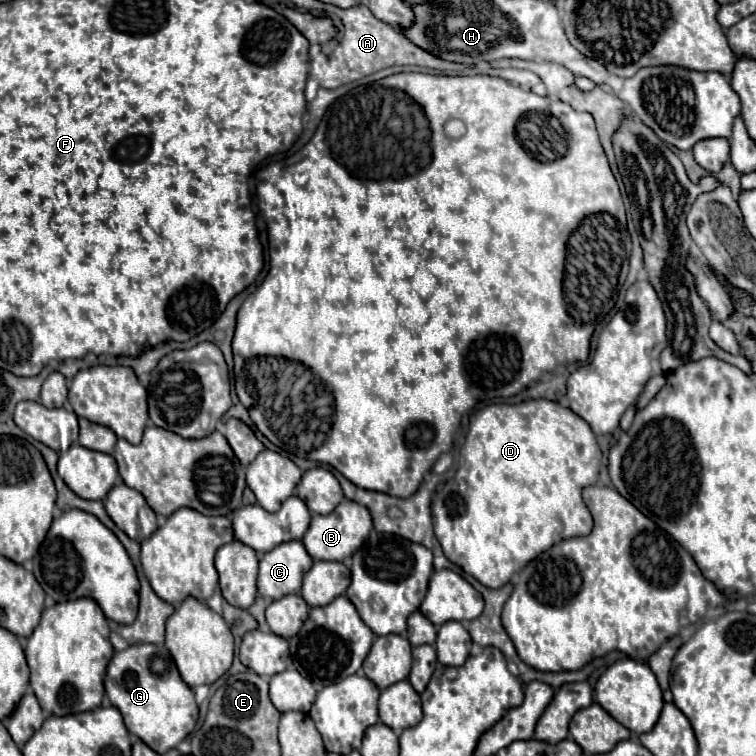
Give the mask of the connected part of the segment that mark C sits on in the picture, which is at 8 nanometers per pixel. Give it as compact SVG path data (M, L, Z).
M287 541L263 553L259 559L257 593L263 599L277 601L285 595L299 593L303 575L311 569L313 559L301 541Z

